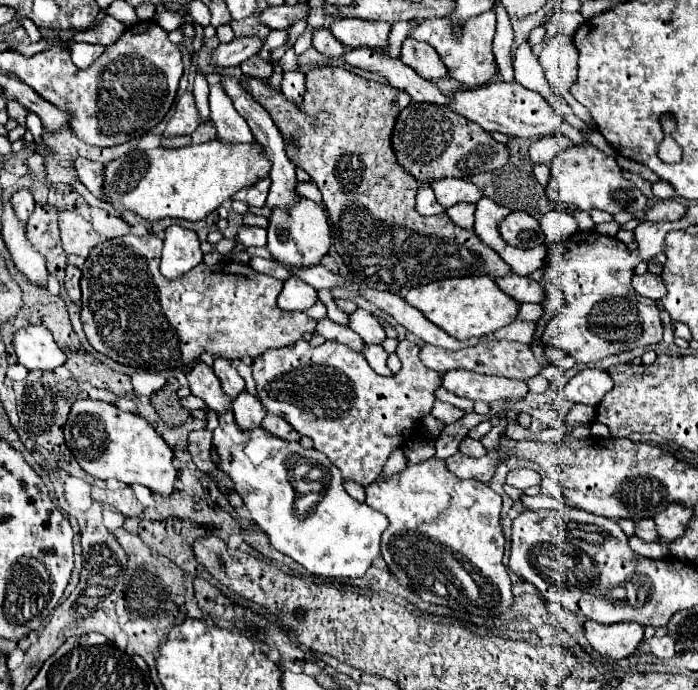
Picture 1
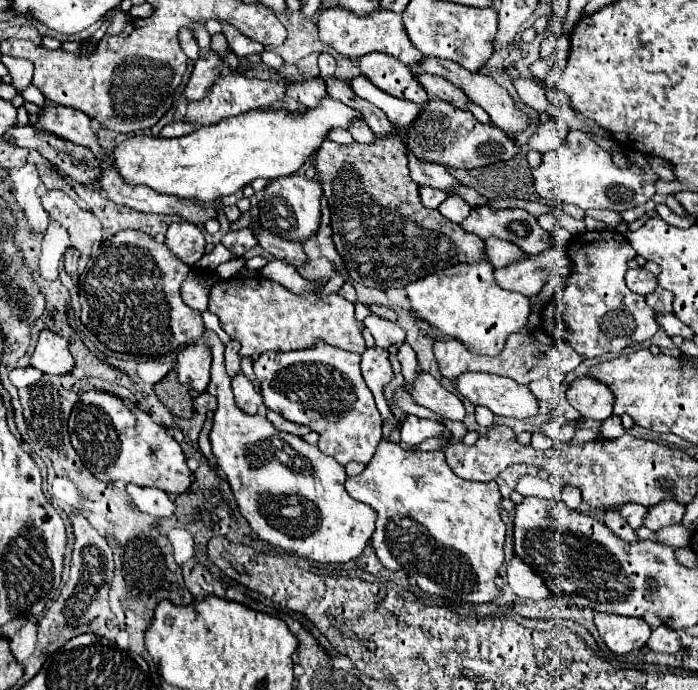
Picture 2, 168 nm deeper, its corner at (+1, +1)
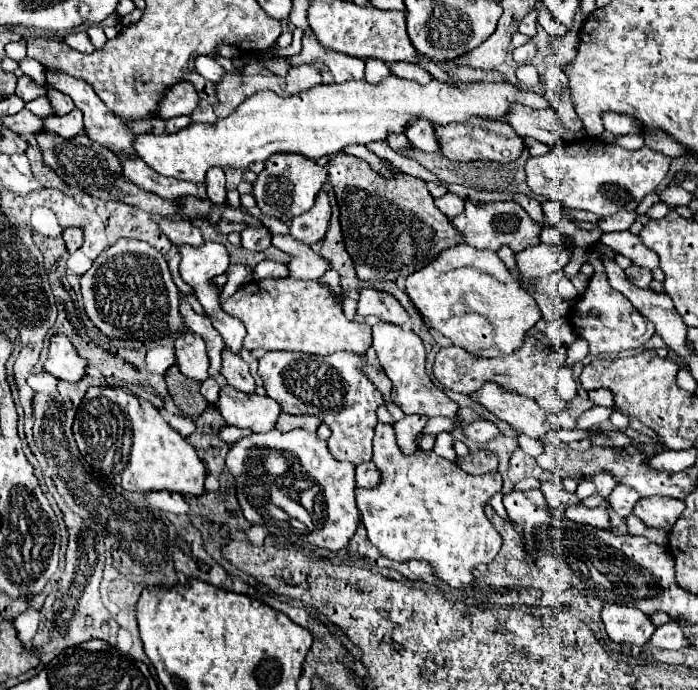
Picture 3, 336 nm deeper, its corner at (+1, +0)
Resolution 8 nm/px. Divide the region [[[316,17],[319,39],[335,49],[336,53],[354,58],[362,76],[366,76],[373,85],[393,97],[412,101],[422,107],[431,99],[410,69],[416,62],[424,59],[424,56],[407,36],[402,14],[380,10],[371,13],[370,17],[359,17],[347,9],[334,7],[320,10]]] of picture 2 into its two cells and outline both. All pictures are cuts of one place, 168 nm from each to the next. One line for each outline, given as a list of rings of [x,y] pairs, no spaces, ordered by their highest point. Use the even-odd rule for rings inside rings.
[[[334,7],[320,10],[320,14],[316,17],[319,39],[344,57],[356,59],[367,53],[388,53],[388,56],[395,57],[400,63],[404,63],[409,67],[424,59],[422,53],[414,47],[405,32],[402,14],[380,10],[371,13],[370,17],[359,17],[351,11],[347,11],[347,9]]]
[[[367,53],[355,60],[362,76],[366,76],[385,93],[422,107],[431,99],[410,67],[400,63],[395,57],[388,56],[388,53]]]

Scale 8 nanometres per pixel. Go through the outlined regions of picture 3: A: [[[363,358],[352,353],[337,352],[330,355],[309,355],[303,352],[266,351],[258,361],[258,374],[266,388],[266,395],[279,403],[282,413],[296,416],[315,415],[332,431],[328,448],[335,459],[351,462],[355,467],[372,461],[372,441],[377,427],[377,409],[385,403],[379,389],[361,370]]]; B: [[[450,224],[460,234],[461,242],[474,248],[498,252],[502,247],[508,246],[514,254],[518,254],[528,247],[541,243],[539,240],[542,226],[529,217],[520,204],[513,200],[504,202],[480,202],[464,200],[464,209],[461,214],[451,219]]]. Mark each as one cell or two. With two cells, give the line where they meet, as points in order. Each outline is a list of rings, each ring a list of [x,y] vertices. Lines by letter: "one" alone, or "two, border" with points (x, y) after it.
A: one
B: one

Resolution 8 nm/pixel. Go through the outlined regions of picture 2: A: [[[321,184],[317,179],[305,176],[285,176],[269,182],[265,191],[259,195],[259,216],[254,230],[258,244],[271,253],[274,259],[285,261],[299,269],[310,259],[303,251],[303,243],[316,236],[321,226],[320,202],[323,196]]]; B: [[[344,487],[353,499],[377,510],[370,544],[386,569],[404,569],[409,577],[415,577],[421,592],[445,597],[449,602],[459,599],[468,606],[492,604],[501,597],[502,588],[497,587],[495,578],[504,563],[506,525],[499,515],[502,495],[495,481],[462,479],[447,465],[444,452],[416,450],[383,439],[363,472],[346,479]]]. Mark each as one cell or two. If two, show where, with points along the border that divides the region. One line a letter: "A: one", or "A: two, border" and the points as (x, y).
A: two, border (256, 223), (277, 236), (302, 244)
B: one

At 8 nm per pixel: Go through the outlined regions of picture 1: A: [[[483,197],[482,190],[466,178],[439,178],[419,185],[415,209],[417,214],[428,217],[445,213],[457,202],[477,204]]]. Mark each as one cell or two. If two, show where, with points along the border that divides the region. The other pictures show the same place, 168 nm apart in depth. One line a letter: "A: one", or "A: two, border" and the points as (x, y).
A: two, border (425, 184), (431, 189), (435, 199), (447, 208)

